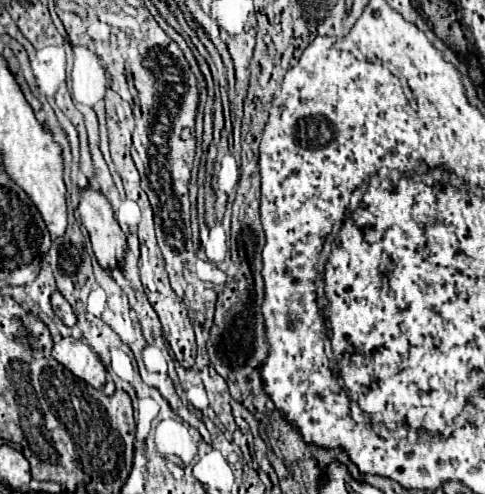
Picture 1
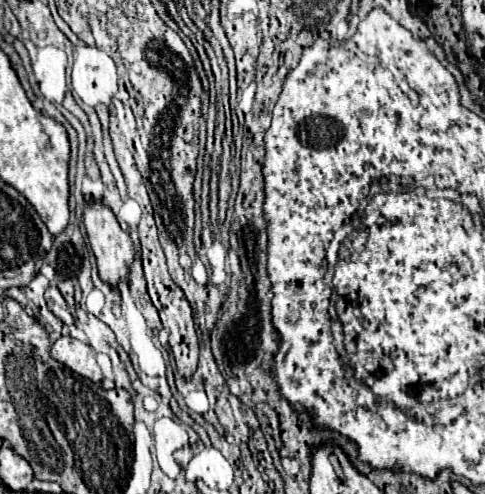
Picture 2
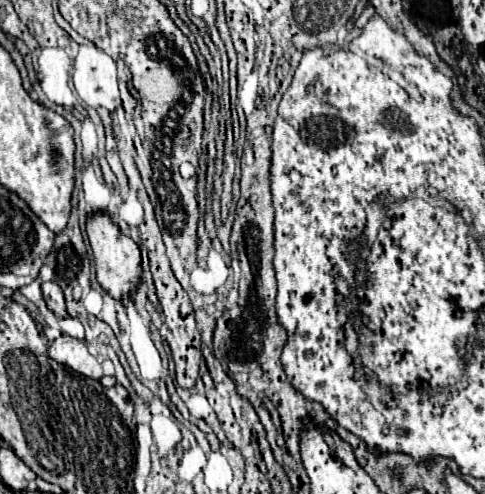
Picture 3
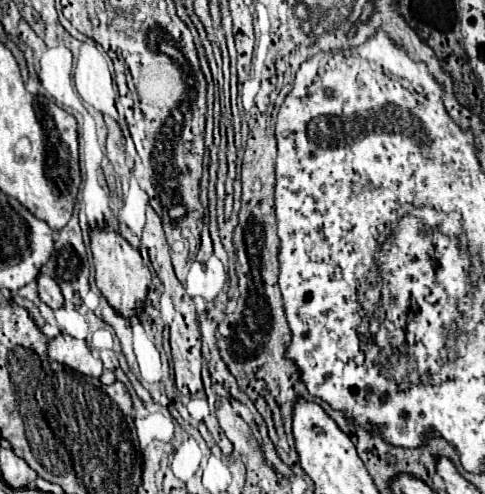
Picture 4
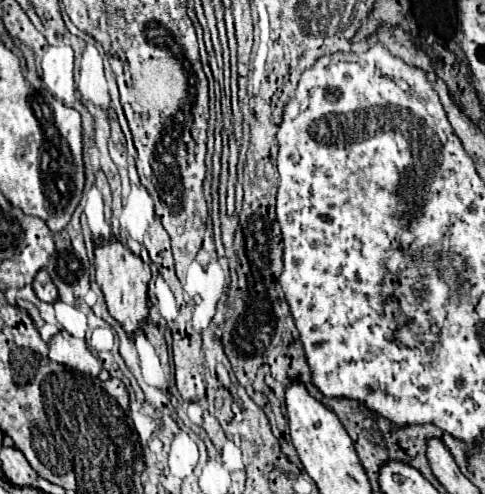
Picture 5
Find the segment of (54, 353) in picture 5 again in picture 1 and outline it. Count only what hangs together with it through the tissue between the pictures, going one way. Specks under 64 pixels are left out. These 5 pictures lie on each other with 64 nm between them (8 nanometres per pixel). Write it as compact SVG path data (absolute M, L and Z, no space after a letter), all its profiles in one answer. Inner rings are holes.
M68 336L54 344L52 356L60 364L64 364L74 376L82 378L90 386L102 388L106 384L106 370L100 358L94 354L94 350L88 344Z

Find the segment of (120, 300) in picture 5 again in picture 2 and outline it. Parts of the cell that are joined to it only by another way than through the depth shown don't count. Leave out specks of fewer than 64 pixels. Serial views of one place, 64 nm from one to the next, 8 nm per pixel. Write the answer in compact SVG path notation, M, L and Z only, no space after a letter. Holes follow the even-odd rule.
M88 202L84 208L84 228L86 228L88 240L90 240L92 252L96 256L100 280L110 284L112 288L116 288L118 282L128 280L128 270L130 270L130 264L134 262L136 252L134 252L134 244L132 244L130 236L120 228L112 210L108 206L104 206L102 202Z

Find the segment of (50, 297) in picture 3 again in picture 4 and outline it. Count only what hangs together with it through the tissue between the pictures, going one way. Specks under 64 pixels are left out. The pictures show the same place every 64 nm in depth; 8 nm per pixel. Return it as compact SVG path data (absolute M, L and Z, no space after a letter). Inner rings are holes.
M40 274L38 276L38 296L40 296L40 300L44 302L44 304L48 304L50 308L60 308L62 304L64 304L64 298L62 298L62 292L60 292L60 288L58 288L58 284L50 278L50 276L46 276L46 274Z

